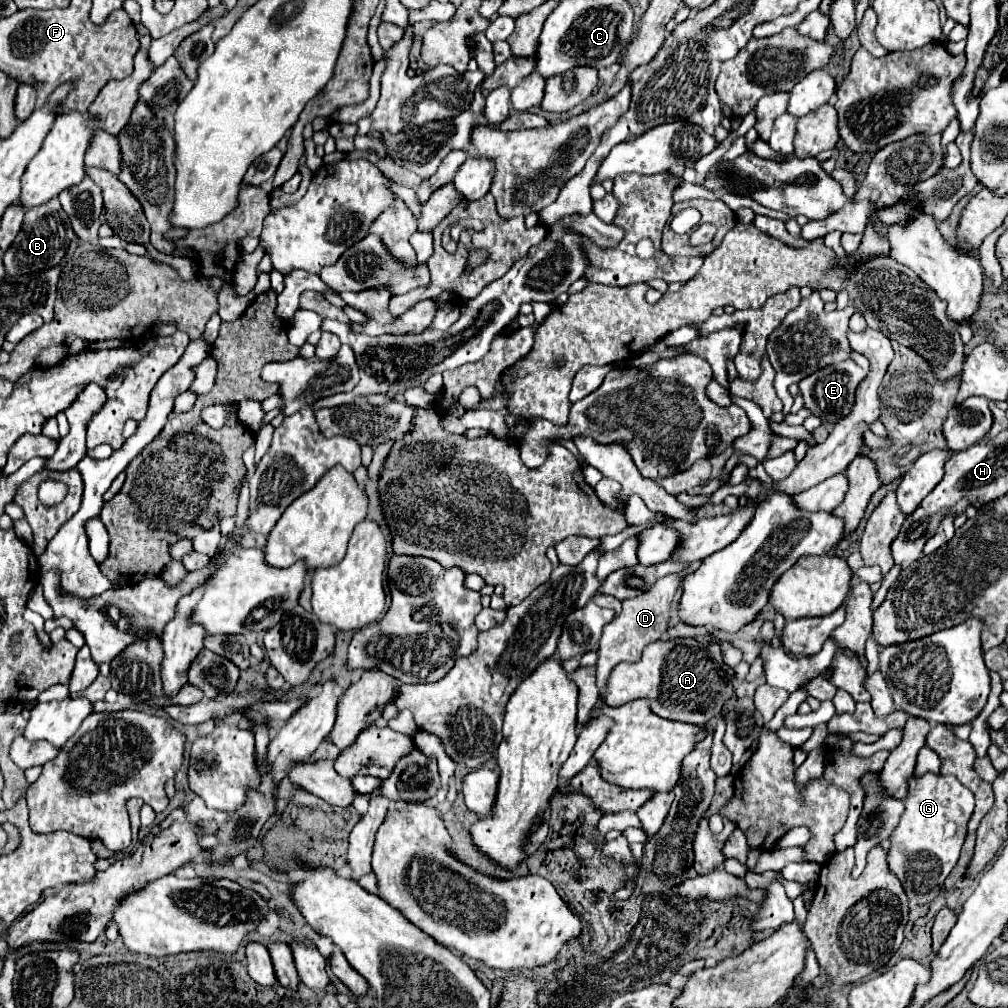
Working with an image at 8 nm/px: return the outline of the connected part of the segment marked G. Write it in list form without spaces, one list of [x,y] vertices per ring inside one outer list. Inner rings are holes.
[[[928,772],[908,780],[908,794],[902,802],[906,810],[890,834],[888,870],[902,882],[912,904],[928,904],[938,896],[946,876],[960,858],[966,826],[974,812],[974,794],[954,776]]]

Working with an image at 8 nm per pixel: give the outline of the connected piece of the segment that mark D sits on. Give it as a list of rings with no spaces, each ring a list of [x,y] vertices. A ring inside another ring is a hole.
[[[684,572],[678,574],[668,574],[660,580],[656,580],[656,584],[630,600],[622,600],[622,612],[616,620],[608,622],[604,626],[604,634],[600,640],[600,650],[598,650],[598,688],[600,692],[604,692],[606,688],[606,680],[612,672],[612,668],[620,662],[636,662],[642,656],[642,650],[650,644],[656,642],[664,632],[666,632],[666,624],[668,624],[668,612],[670,612],[670,602],[674,598],[674,592],[678,588],[678,584],[682,582]]]

